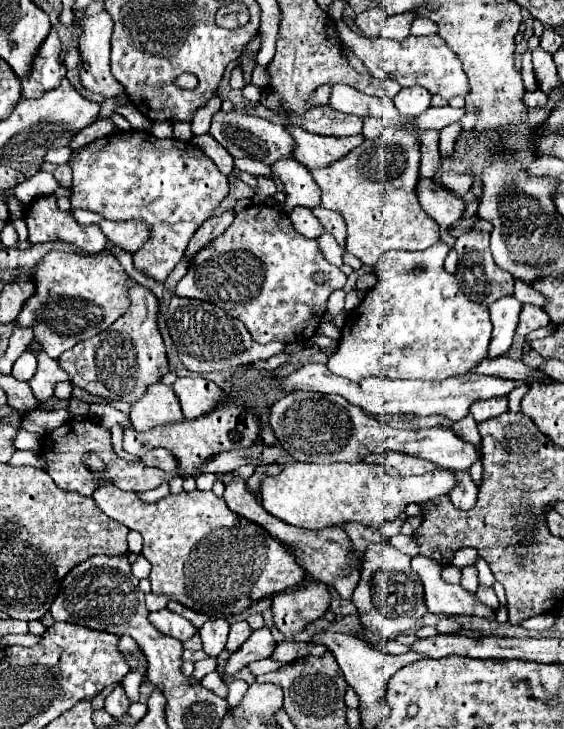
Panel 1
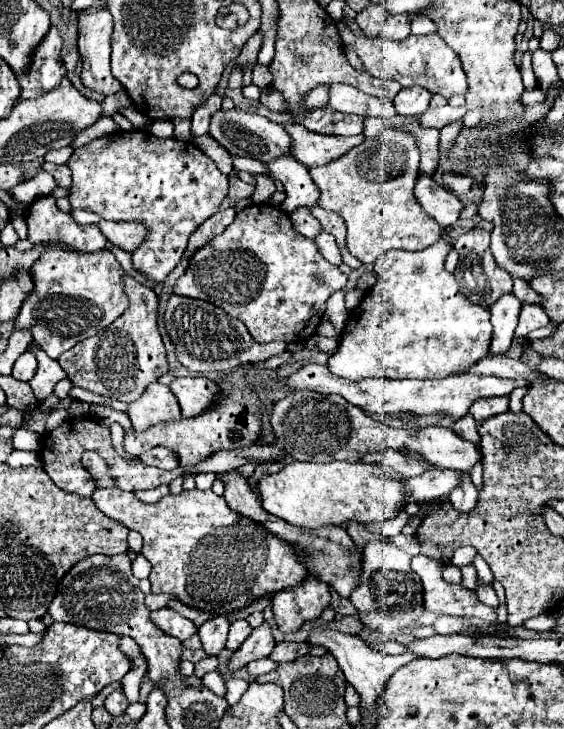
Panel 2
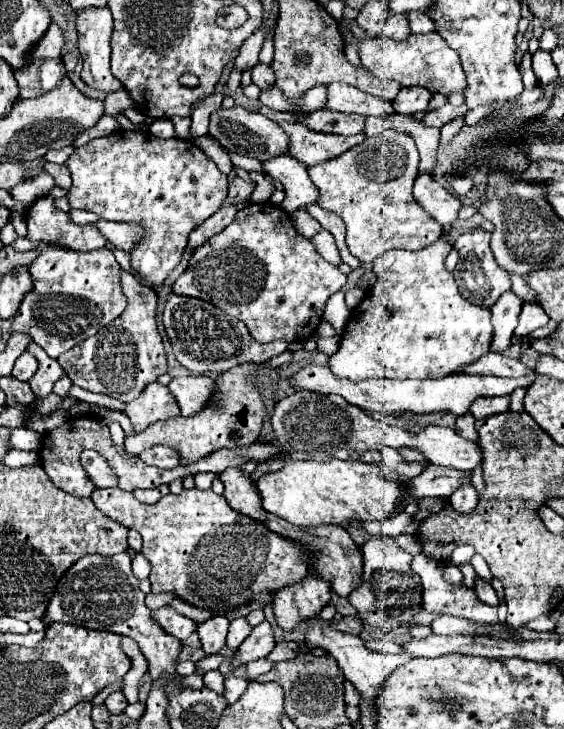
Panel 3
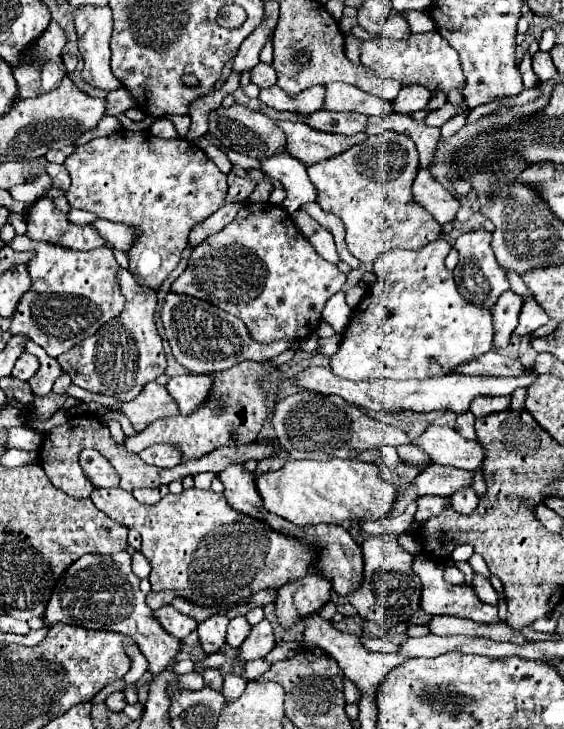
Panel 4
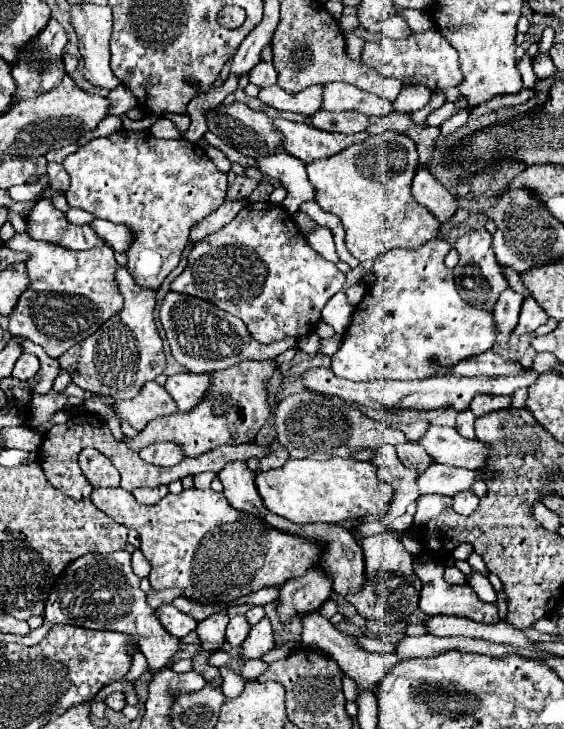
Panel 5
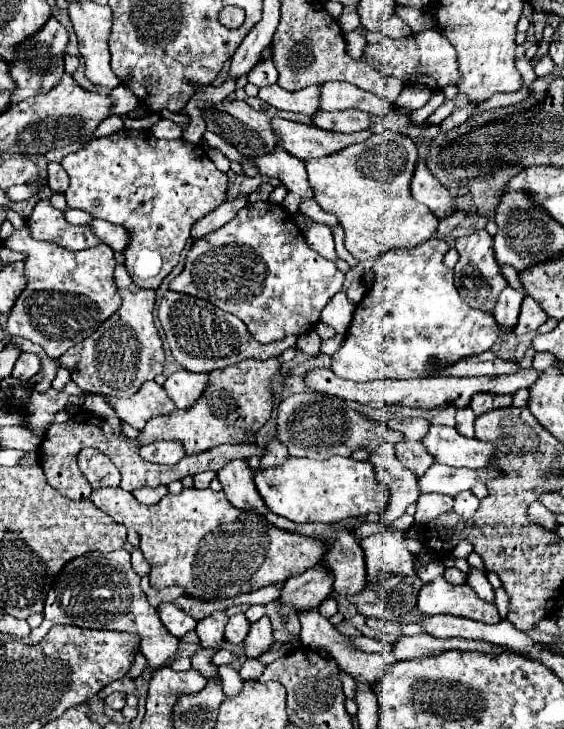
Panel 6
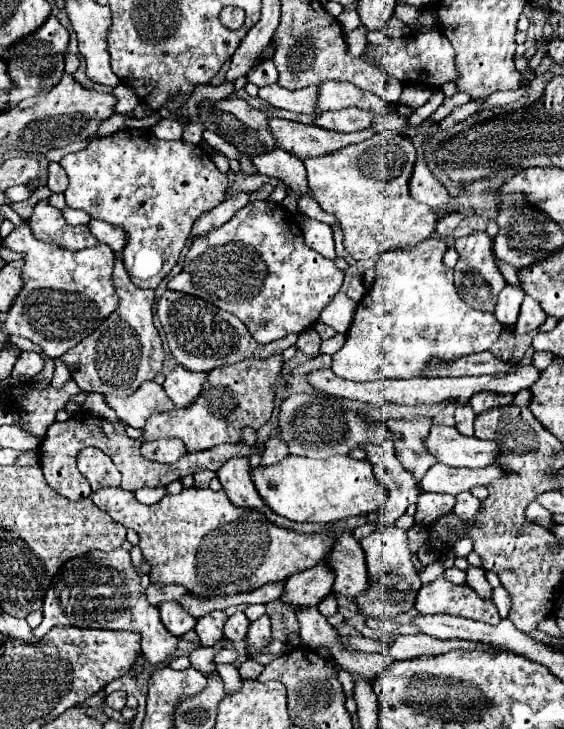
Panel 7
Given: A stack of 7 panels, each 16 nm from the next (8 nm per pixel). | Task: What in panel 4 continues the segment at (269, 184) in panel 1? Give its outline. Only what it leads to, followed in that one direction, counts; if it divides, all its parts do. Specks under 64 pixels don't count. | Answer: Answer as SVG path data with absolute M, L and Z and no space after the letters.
M249 170L247 171L248 176L257 181L257 186L254 192L249 196L249 200L252 203L262 203L268 202L269 196L274 190L274 186L271 184L269 178L266 178L265 175L258 170Z

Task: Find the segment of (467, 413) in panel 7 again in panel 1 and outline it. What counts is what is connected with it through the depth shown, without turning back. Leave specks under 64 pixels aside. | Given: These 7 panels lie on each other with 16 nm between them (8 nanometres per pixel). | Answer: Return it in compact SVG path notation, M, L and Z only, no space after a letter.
M468 414L464 420L454 422L452 430L454 430L456 436L460 436L462 440L476 444L476 448L480 450L480 434L478 434L478 428L476 428L476 420L472 420L470 414Z

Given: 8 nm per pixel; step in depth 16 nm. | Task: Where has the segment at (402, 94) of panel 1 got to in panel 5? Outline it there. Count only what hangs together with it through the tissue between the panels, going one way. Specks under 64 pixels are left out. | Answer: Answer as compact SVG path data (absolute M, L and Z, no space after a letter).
M404 86L402 92L400 92L400 96L398 96L398 100L396 100L396 104L392 104L392 106L398 112L412 114L414 110L424 108L426 102L430 100L430 96L432 96L432 92L424 90L422 86Z

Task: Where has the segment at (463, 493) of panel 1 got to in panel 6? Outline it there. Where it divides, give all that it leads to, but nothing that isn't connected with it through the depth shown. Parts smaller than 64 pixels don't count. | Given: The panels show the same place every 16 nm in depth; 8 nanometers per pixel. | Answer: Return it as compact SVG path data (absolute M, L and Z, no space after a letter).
M458 494L456 496L456 502L454 502L454 512L462 518L472 518L474 512L478 510L478 504L480 500L476 496L464 496L464 494Z

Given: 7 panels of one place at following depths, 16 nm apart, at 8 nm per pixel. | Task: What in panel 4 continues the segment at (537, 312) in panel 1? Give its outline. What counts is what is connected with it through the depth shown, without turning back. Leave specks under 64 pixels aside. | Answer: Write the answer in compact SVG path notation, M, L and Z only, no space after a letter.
M528 298L528 300L524 300L524 304L522 304L520 322L518 322L518 326L516 326L514 332L516 332L518 336L530 334L530 332L534 332L536 328L540 328L540 326L546 324L546 322L548 322L548 314L536 304L534 298Z

